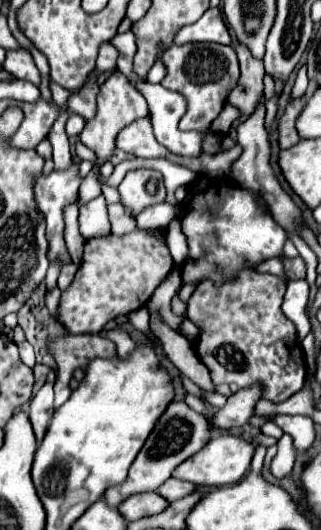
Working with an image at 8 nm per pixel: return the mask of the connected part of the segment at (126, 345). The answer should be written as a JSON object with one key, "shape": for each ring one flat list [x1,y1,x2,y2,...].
{"shape":[[113,328,112,330,101,330,99,335,104,338,109,338,111,342,115,342,115,346,117,346,117,354,121,356,121,358,125,358,127,356,127,352,131,354,133,352,133,348,135,348,135,342,129,338,129,334,123,330,123,328]]}

